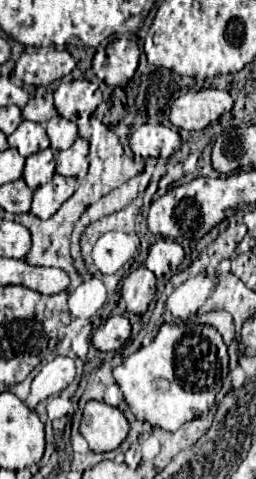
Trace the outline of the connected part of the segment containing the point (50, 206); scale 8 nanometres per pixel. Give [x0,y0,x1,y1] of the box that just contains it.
[31,174,77,220]

